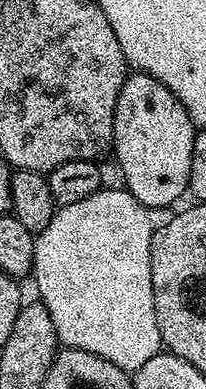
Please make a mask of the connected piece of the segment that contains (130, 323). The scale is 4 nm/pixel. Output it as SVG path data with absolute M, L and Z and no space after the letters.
M102 188L86 200L78 200L75 204L66 204L59 207L56 214L46 224L41 234L35 235L36 247L34 248L34 264L32 265L31 277L36 278L36 290L39 301L44 303L45 308L50 312L50 320L54 320L56 337L65 347L74 350L85 350L104 358L110 364L114 364L122 371L134 372L146 364L155 354L161 353L162 343L160 340L160 329L154 312L154 288L150 280L150 248L152 247L152 232L154 229L153 215L133 196L126 188L120 190L108 190Z

